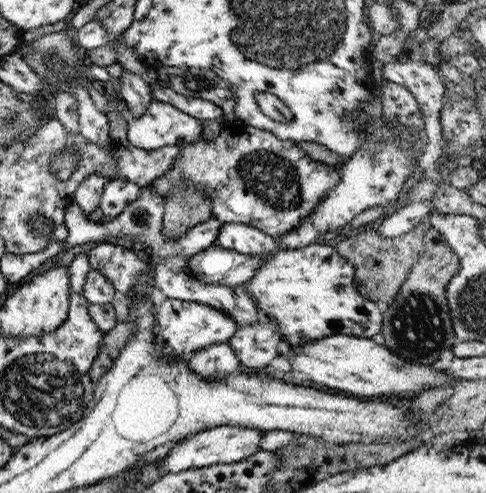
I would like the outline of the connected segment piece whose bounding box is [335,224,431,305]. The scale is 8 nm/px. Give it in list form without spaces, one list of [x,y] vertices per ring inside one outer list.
[[[423,224],[415,227],[398,238],[384,238],[381,232],[364,232],[354,238],[340,242],[335,250],[354,267],[354,280],[357,291],[374,302],[393,302],[407,279],[412,265],[423,256],[425,250],[425,230],[430,225]]]

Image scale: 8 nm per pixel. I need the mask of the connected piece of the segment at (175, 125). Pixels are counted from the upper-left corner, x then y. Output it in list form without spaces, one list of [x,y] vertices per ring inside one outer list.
[[[157,99],[151,101],[140,118],[127,119],[128,140],[142,150],[194,142],[202,129],[203,121]]]

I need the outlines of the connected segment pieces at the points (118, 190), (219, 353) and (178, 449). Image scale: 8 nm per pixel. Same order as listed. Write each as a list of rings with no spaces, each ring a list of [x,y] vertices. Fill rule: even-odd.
[[[118,179],[108,181],[100,200],[100,210],[105,220],[120,216],[128,204],[138,200],[141,191],[142,188],[134,182]]]
[[[226,342],[195,352],[188,360],[189,369],[207,380],[225,380],[239,371],[239,360]]]
[[[217,426],[206,428],[178,443],[162,459],[160,470],[164,473],[184,472],[190,468],[206,468],[216,464],[231,464],[248,458],[261,449],[264,431],[241,426]]]

